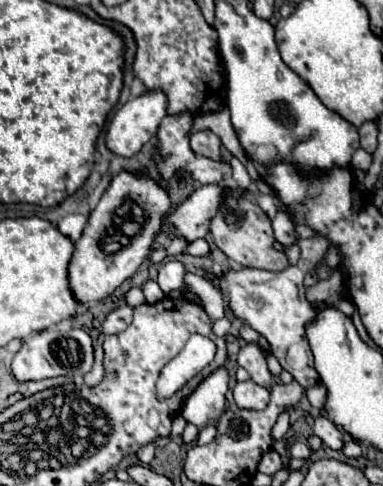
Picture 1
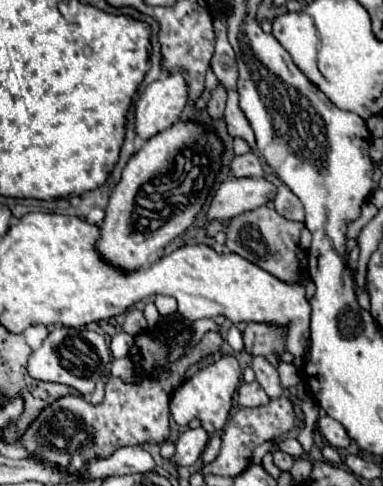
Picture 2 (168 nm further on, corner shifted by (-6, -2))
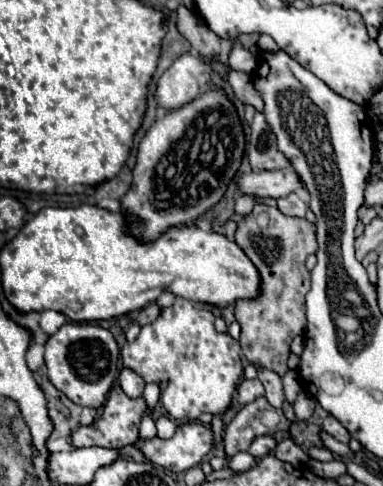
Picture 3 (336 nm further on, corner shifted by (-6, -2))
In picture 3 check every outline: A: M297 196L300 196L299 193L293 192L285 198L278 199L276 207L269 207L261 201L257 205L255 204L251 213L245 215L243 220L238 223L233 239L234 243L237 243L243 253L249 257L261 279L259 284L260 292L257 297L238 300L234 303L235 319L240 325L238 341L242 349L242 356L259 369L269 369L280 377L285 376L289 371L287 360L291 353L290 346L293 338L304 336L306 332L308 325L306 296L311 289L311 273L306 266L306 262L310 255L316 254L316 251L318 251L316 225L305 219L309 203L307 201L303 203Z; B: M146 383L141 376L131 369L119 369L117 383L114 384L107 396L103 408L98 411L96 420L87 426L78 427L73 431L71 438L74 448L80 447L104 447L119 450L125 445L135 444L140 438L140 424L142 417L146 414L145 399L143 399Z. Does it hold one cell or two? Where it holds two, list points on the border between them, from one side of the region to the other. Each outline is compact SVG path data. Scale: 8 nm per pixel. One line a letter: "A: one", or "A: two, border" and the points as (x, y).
A: two, border (277, 205), (285, 214), (304, 218)
B: two, border (117, 382), (131, 398), (142, 396)

